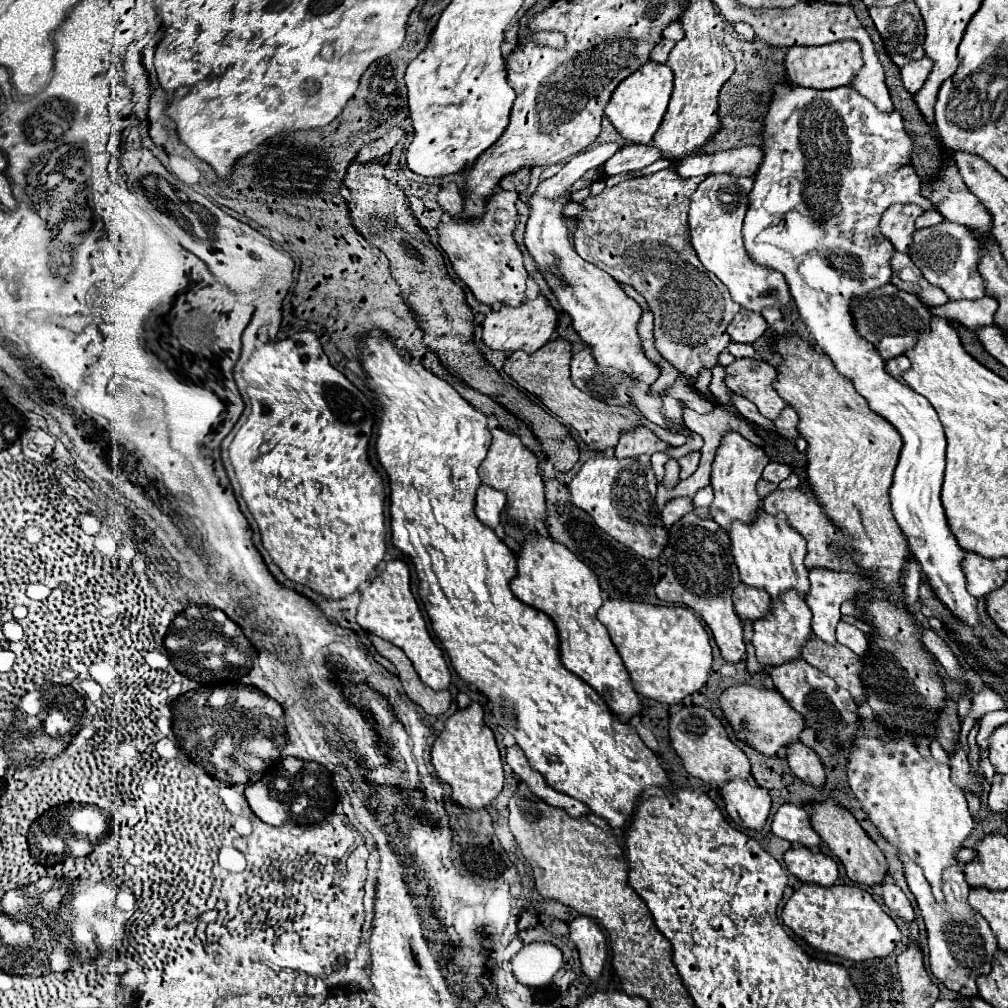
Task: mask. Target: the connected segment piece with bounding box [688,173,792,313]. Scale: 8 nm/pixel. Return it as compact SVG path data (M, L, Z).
M708 175L692 195L690 203L690 235L692 247L698 259L708 271L712 271L730 291L732 299L748 311L762 311L766 307L788 309L792 305L792 295L788 283L780 273L756 265L750 261L746 249L742 247L742 221L748 207L748 191L752 189L752 177L732 177L732 175Z

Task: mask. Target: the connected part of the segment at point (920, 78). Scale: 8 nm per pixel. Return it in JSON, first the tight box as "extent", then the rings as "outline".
{"extent":[900,57,932,93],"outline":[[[924,57],[920,61],[912,61],[912,63],[904,65],[900,69],[900,73],[902,73],[904,87],[910,93],[916,93],[916,91],[920,91],[920,85],[924,85],[924,81],[928,79],[928,73],[932,73],[932,59]]]}

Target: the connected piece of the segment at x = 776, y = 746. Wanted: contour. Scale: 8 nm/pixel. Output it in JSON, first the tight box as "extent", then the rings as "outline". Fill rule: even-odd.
{"extent":[720,683,804,755],"outline":[[[736,683],[720,695],[720,707],[732,723],[736,737],[764,755],[776,755],[784,745],[798,741],[798,735],[804,729],[804,719],[786,705],[786,701],[776,689]]]}

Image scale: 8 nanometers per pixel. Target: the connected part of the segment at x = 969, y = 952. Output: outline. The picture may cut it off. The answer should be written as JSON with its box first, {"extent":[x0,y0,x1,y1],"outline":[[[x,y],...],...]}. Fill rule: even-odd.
{"extent":[900,855,998,997],"outline":[[[900,855],[900,859],[904,861],[906,883],[908,883],[910,891],[914,893],[914,897],[918,901],[918,907],[922,911],[924,923],[926,923],[932,973],[950,991],[956,991],[964,997],[978,997],[976,979],[982,977],[982,975],[988,975],[992,971],[992,961],[994,961],[994,953],[998,951],[998,945],[996,945],[996,937],[992,935],[990,925],[986,923],[986,919],[978,911],[974,911],[966,901],[966,897],[970,893],[970,887],[964,881],[962,867],[954,865],[954,867],[948,867],[944,871],[942,889],[944,889],[946,901],[936,903],[936,899],[930,891],[930,883],[926,881],[920,865],[910,861],[906,855]]]}

